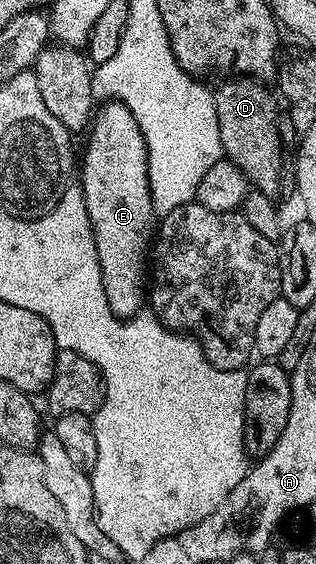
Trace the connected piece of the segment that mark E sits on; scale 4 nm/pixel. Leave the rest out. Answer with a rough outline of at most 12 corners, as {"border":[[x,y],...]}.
{"border":[[110,99],[89,130],[80,188],[104,295],[148,301],[156,214],[144,135]]}

